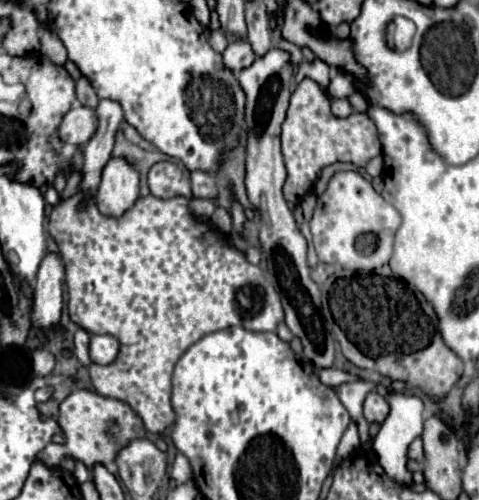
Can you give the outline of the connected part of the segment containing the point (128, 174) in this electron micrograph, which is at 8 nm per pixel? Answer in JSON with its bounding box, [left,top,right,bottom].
[96,157,140,217]

